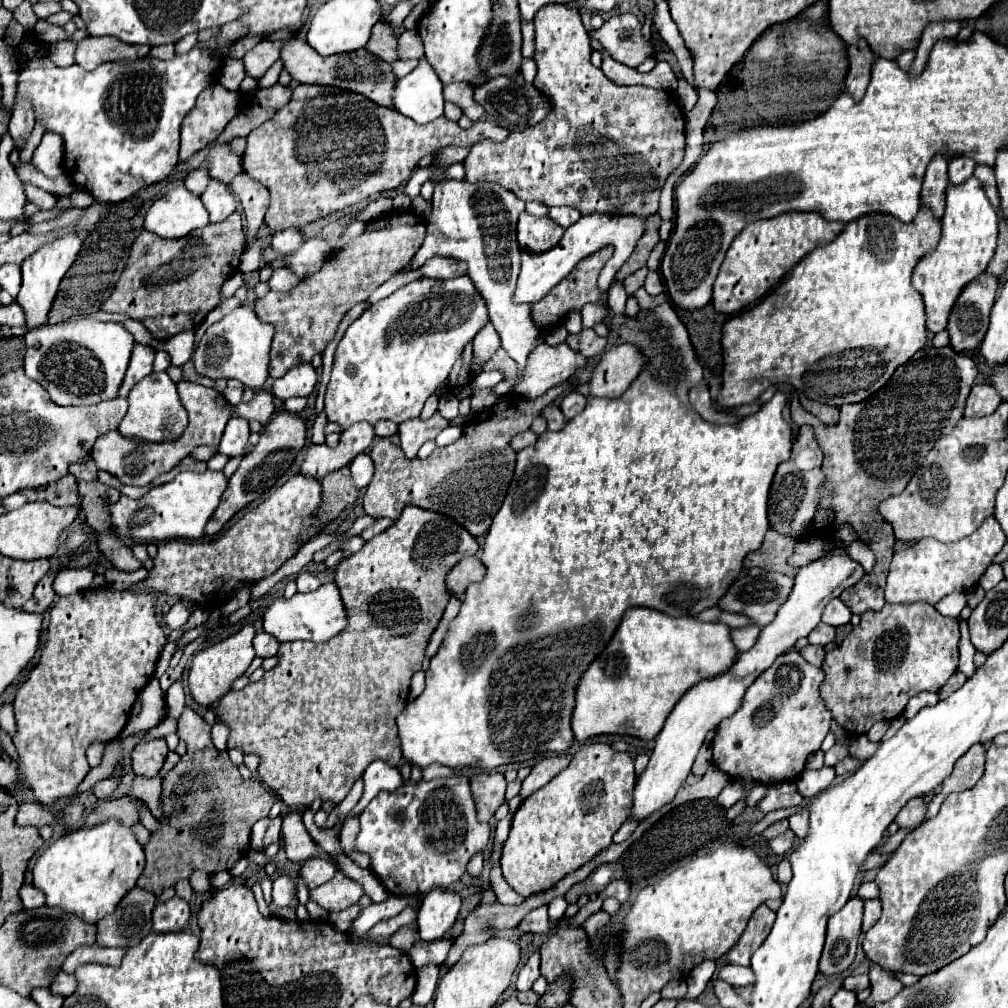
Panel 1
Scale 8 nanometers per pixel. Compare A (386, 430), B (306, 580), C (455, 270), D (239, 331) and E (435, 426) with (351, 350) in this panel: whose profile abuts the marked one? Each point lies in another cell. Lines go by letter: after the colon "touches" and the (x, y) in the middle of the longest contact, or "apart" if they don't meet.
A: touches (387, 420)
B: apart
C: touches (443, 279)
D: apart
E: touches (409, 419)

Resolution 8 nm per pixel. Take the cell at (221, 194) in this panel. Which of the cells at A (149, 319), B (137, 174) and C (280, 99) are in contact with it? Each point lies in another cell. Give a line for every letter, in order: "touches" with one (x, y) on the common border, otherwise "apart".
A: touches (223, 220)
B: apart
C: apart

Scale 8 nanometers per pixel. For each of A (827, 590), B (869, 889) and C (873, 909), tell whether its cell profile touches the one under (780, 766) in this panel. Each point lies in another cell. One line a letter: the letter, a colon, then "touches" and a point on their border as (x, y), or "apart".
A: touches (751, 683)
B: apart
C: apart

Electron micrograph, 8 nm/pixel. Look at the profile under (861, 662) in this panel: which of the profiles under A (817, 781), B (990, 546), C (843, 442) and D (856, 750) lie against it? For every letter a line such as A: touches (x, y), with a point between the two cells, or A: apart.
A: apart
B: touches (911, 603)
C: touches (873, 609)
D: touches (858, 736)

